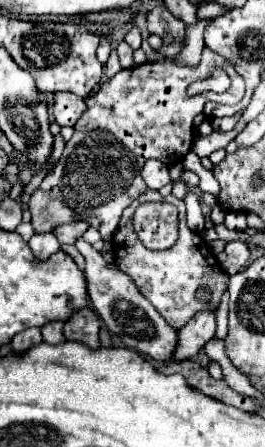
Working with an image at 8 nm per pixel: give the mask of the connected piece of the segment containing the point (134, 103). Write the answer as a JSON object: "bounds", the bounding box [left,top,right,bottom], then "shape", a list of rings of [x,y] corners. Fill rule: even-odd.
{"bounds":[28,48,244,242],"shape":[[[204,48],[202,62],[196,68],[178,66],[166,58],[162,62],[146,62],[118,72],[112,80],[106,80],[100,86],[96,96],[86,98],[88,110],[74,126],[74,136],[66,142],[58,166],[32,192],[28,206],[34,230],[50,232],[56,224],[86,220],[102,234],[104,242],[110,242],[124,208],[148,190],[140,176],[144,162],[150,158],[162,160],[168,166],[182,162],[192,150],[192,122],[194,116],[202,112],[204,104],[238,104],[244,92],[244,80],[234,66],[228,60],[222,60],[216,52],[210,52],[210,48]],[[216,66],[230,76],[230,90],[224,94],[206,92],[200,96],[188,96],[186,88],[190,82],[210,78]]]}

